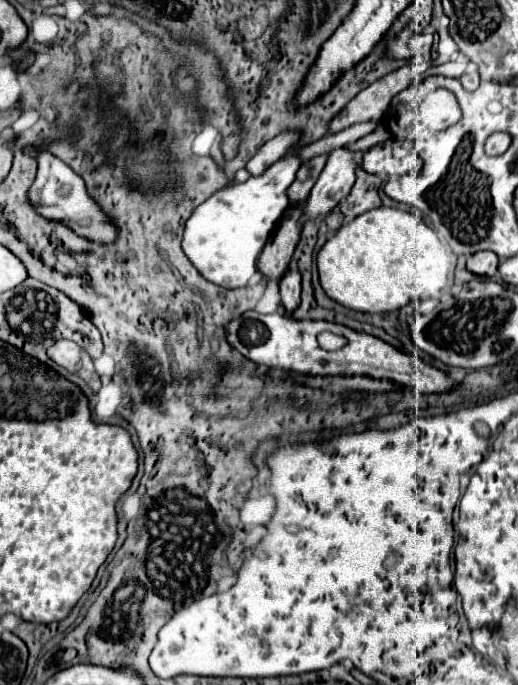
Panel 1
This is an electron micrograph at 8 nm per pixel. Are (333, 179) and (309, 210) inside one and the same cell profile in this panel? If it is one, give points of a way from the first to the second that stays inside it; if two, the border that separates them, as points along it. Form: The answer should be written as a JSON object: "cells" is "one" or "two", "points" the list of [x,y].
{"cells":"one","points":[[322,194]]}

